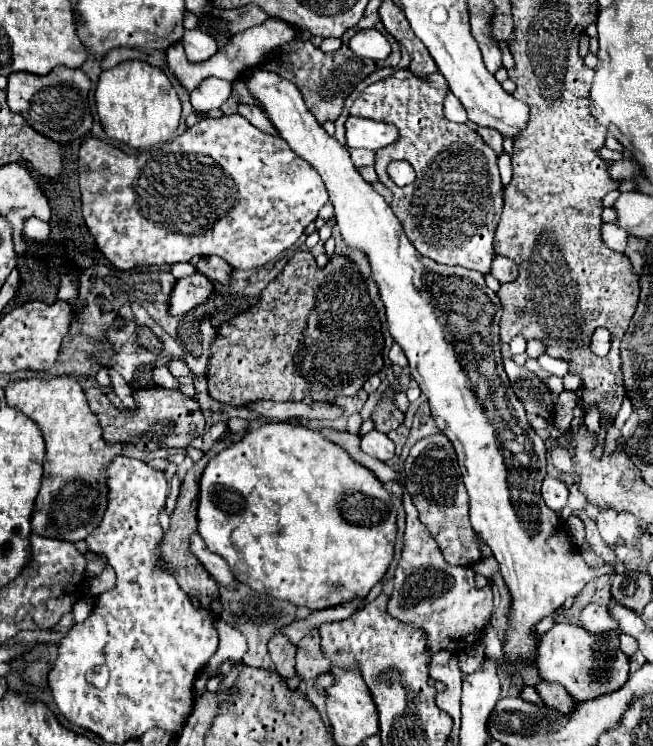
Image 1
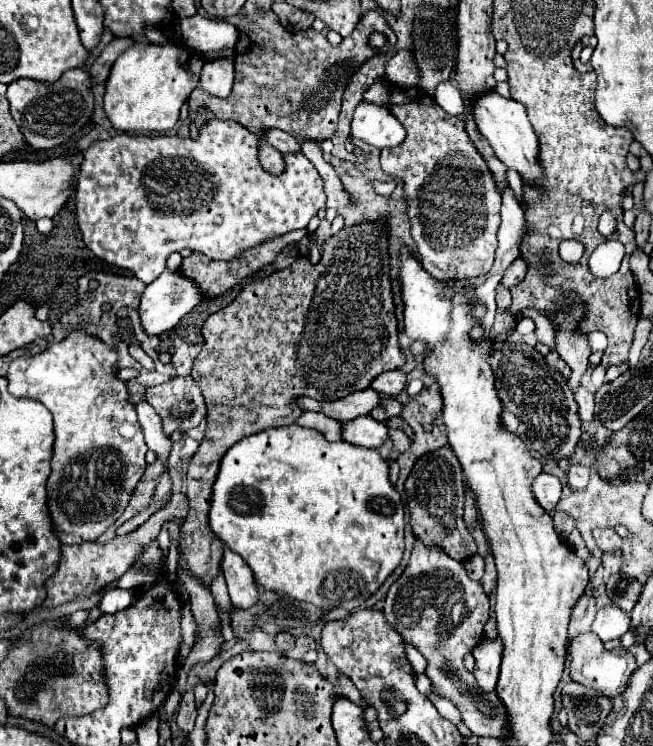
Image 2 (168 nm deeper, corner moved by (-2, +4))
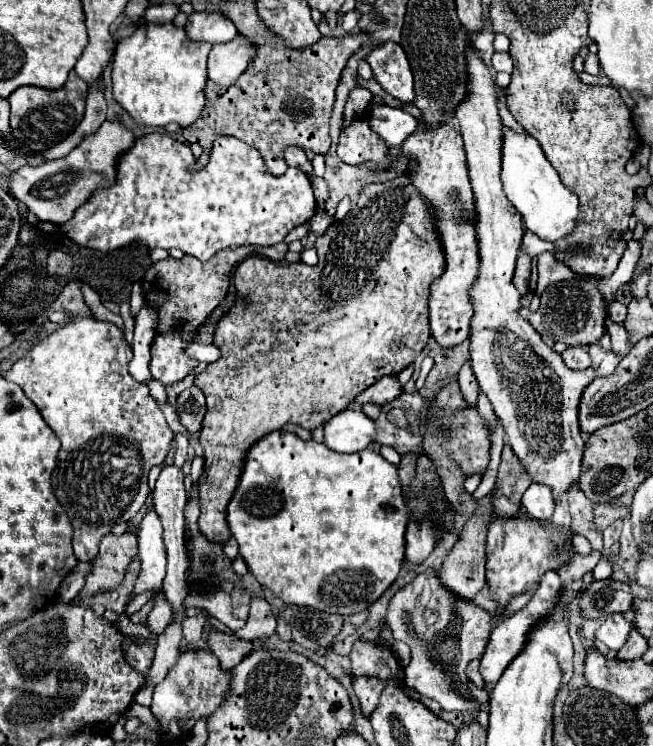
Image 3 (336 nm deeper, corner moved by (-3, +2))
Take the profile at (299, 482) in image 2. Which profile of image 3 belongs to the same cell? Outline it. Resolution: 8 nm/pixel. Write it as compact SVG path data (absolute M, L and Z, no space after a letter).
M279 430L279 432L271 432L265 438L261 438L247 452L239 486L233 494L233 500L229 502L229 508L227 508L227 522L229 522L231 534L239 542L239 554L243 556L243 560L249 566L249 572L257 578L257 582L261 586L269 588L275 596L279 596L287 604L311 606L311 608L317 608L317 610L329 612L329 614L333 614L333 610L337 610L339 614L349 616L349 614L367 610L395 582L395 578L401 570L401 564L403 564L403 554L405 554L405 528L409 522L409 510L405 512L405 502L403 502L403 494L401 494L401 482L397 476L397 468L393 464L389 464L379 452L365 448L357 454L339 454L339 452L329 450L325 444L319 444L313 440L303 442L295 434Z

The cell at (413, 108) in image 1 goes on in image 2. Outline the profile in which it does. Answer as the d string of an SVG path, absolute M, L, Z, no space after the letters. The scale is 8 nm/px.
M384 76L362 94L362 100L388 108L408 132L400 146L382 150L380 164L388 176L404 182L406 212L422 266L436 280L474 278L488 272L498 244L500 190L492 172L488 172L488 164L476 152L464 122L446 114L418 86L400 88Z

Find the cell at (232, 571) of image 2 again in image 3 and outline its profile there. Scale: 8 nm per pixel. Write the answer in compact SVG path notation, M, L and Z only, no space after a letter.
M253 598L247 624L245 624L245 628L237 630L235 636L241 640L259 640L263 636L273 636L275 626L277 626L277 622L271 612L271 606L261 598Z

